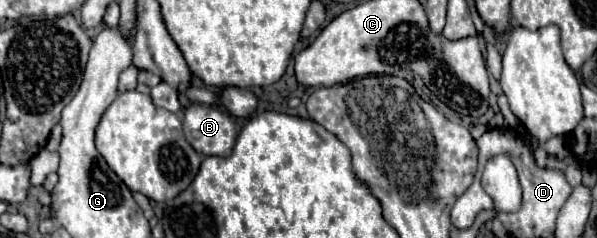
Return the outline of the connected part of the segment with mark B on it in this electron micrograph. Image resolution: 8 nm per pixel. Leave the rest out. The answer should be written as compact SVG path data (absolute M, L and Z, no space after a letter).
M191 103L185 111L183 131L193 149L201 155L227 157L237 139L233 117L221 109L201 103Z

